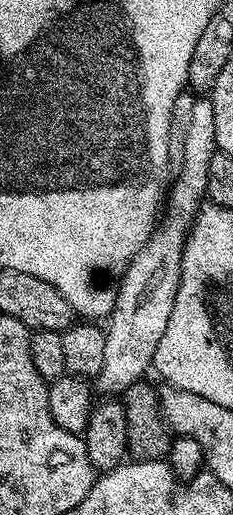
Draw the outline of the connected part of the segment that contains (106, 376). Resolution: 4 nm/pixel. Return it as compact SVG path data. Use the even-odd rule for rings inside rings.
M194 99L187 131L183 141L183 166L176 169L167 194L163 215L154 228L151 238L135 254L124 275L117 284L117 298L113 312L107 317L103 368L95 377L98 393L113 398L123 394L127 386L142 379L150 371L153 355L167 330L171 310L175 306L175 294L181 289L183 250L197 213L206 203L207 173L211 158L217 152L215 142L215 106L212 99ZM101 391L101 392L100 392Z

